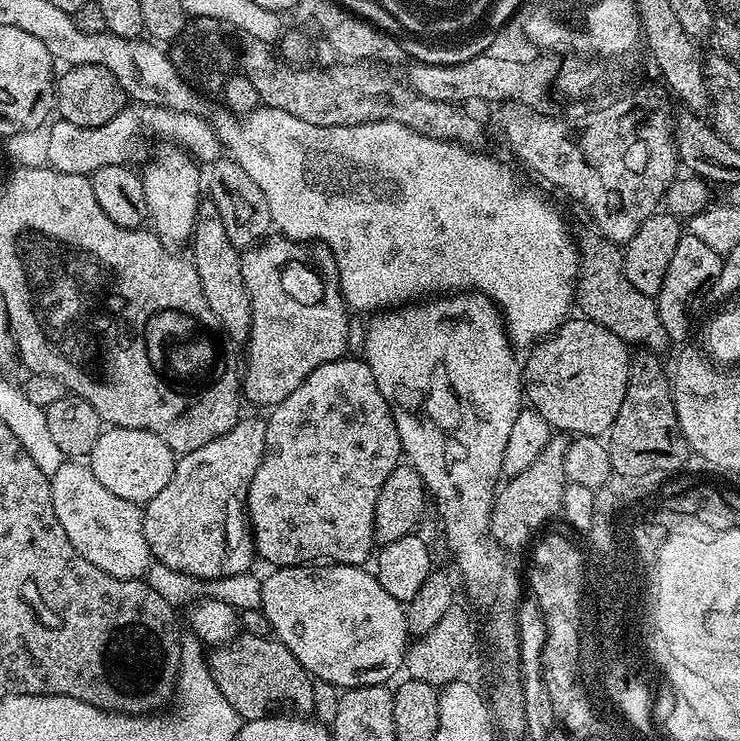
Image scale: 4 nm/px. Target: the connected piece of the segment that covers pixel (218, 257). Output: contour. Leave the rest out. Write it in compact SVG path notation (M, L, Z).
M211 198L201 199L197 206L197 218L194 222L190 241L190 259L198 270L198 282L202 282L202 294L206 294L206 302L210 302L210 310L214 310L214 318L218 318L220 327L228 335L229 341L247 341L252 329L252 303L246 290L246 282L242 278L241 249L230 242L226 235L226 226L218 214L218 206L214 206Z

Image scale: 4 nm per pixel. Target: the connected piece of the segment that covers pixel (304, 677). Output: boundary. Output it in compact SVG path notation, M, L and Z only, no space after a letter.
M241 634L228 644L213 647L207 653L207 657L208 669L218 686L218 690L222 690L226 702L230 702L230 706L234 706L234 710L238 710L241 721L245 722L291 712L308 714L313 711L313 677L308 675L306 669L298 662L298 658L294 658L290 649L285 644L280 643L279 640L267 636Z

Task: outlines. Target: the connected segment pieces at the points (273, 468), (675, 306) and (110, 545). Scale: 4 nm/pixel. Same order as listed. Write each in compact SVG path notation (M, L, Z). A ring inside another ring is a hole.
M341 358L318 366L318 370L311 372L306 378L306 382L302 382L302 386L298 386L298 390L294 390L294 394L290 394L290 398L286 398L280 404L275 405L269 411L272 413L266 416L266 446L262 454L262 462L258 466L258 474L254 474L254 478L248 487L247 509L256 555L261 561L264 559L266 563L272 564L268 566L294 568L308 566L313 562L364 566L369 563L370 557L373 555L374 547L372 548L372 544L377 543L375 507L378 506L378 498L382 494L383 483L386 482L386 478L390 477L396 466L401 463L402 453L400 451L400 439L398 438L398 426L394 422L386 398L382 398L382 394L374 382L374 374L370 374L368 361L363 358L348 359Z
M681 235L678 246L674 249L674 258L670 258L670 267L666 269L662 290L654 297L669 341L684 340L691 334L692 307L699 302L704 291L705 295L715 285L717 278L722 274L723 265L724 257L710 250L710 246L706 246L693 236Z
M64 462L58 466L55 473L50 476L52 481L52 501L54 514L58 514L58 522L62 530L66 530L66 538L86 558L86 562L94 562L98 570L106 570L119 580L138 580L147 573L150 567L150 553L146 534L144 533L144 514L141 505L126 502L126 498L118 498L118 494L110 494L98 478L94 478L91 467L84 462Z

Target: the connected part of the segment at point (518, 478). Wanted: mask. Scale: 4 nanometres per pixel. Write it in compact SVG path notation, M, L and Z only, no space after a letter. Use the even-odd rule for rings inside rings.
M553 435L549 439L548 445L538 454L538 458L526 470L511 477L507 481L508 485L505 483L497 491L496 498L492 501L492 517L488 535L500 545L505 553L511 554L515 548L526 547L525 549L527 549L530 541L537 535L536 527L546 523L551 516L558 515L559 517L561 515L566 485L564 456L569 443L567 435Z

